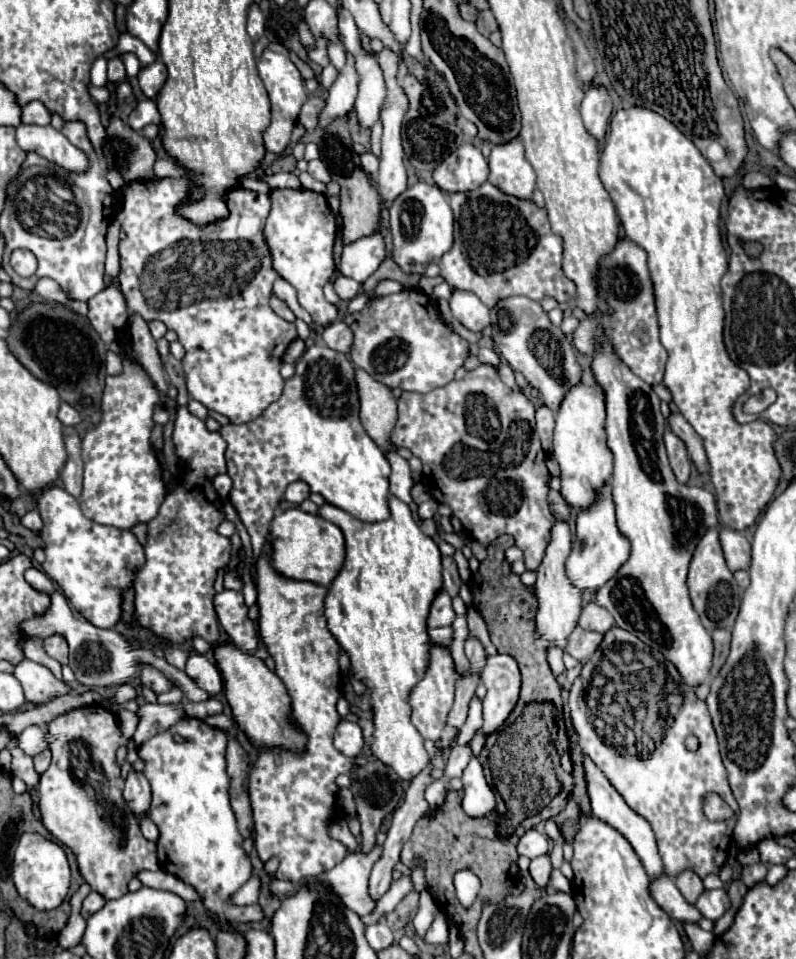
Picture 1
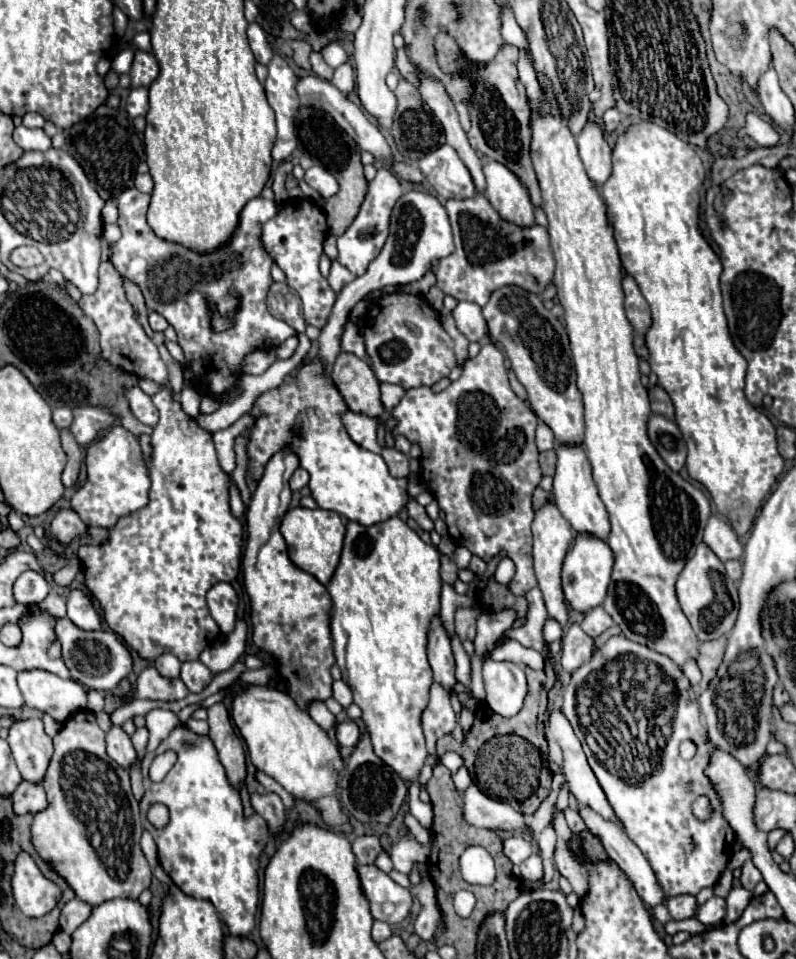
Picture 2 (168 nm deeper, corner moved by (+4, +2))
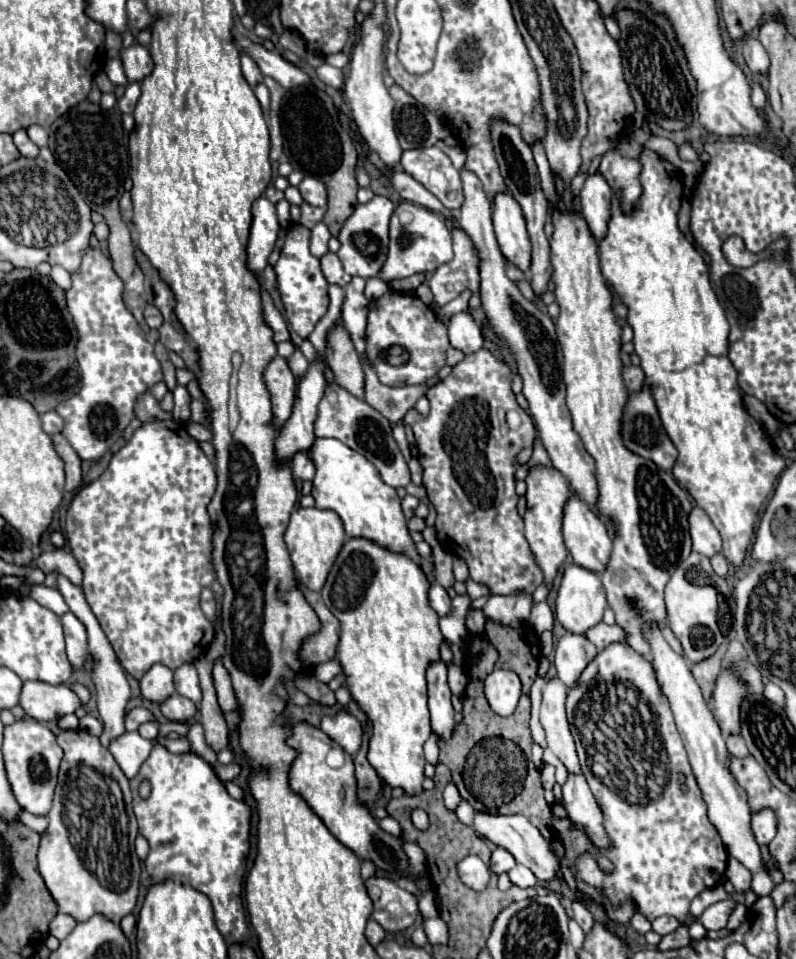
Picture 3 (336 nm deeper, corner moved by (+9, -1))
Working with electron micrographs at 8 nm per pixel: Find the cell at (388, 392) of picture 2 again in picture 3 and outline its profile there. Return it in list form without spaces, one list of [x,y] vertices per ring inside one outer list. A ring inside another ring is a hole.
[[[364,365],[366,385],[364,385],[364,399],[380,411],[388,421],[398,423],[404,415],[416,405],[416,401],[426,394],[430,388],[424,385],[386,387],[378,381],[376,371],[370,365]]]

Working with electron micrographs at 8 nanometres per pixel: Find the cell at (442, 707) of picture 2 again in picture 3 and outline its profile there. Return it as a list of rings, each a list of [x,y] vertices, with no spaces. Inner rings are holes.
[[[430,735],[430,739],[424,743],[424,755],[426,755],[426,761],[436,765],[438,763],[438,741],[434,735]]]

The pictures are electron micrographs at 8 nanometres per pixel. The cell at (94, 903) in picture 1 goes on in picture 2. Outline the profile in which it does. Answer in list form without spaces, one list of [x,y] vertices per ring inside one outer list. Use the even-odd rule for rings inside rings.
[[[73,898],[71,902],[67,902],[63,908],[61,908],[61,930],[67,932],[67,934],[73,934],[75,928],[79,928],[91,914],[93,906],[91,904],[85,904],[83,900],[77,900]]]

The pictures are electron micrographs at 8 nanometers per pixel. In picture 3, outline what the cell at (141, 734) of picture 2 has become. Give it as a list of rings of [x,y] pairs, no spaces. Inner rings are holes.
[[[124,733],[116,739],[112,739],[112,743],[108,745],[108,751],[112,753],[112,757],[116,759],[116,763],[120,765],[120,769],[124,771],[124,775],[128,779],[132,779],[140,765],[146,761],[146,757],[150,755],[150,749],[154,747],[152,741],[140,737],[140,733]]]

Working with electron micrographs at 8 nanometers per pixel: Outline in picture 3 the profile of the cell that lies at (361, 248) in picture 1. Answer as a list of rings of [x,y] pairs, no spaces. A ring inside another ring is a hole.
[[[376,195],[370,203],[366,205],[356,205],[354,213],[346,219],[346,223],[340,229],[340,251],[338,251],[338,259],[342,261],[344,269],[350,275],[358,275],[358,277],[378,277],[380,275],[380,267],[384,265],[384,259],[388,255],[388,225],[390,225],[390,217],[392,217],[394,205],[382,197]]]

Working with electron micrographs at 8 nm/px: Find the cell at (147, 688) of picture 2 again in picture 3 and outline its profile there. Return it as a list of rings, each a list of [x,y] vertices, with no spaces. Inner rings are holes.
[[[172,695],[170,699],[166,699],[162,705],[160,705],[160,711],[166,719],[170,721],[178,721],[178,723],[188,723],[196,717],[198,713],[198,707],[190,701],[190,699],[184,699],[182,695]]]

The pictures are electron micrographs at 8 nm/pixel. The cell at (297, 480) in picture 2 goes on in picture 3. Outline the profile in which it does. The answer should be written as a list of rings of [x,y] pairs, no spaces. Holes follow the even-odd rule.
[[[298,451],[292,457],[292,471],[294,471],[294,479],[300,479],[300,481],[310,481],[314,477],[316,469],[312,459],[308,457],[308,451]]]

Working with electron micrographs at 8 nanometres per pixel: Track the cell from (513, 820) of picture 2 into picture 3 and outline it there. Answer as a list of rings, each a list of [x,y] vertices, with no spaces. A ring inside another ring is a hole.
[[[476,813],[474,817],[474,829],[480,837],[492,841],[498,847],[504,847],[508,853],[514,855],[516,863],[526,865],[538,881],[550,881],[556,877],[558,873],[558,857],[554,853],[554,849],[550,847],[550,843],[542,837],[542,833],[524,817],[524,815],[502,815],[502,817],[494,817],[488,813]]]

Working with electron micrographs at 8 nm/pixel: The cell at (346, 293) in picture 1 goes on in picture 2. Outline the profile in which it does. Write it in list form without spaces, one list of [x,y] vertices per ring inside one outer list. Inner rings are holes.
[[[333,262],[331,264],[331,274],[329,274],[327,280],[329,280],[329,286],[333,288],[333,292],[337,294],[337,292],[341,292],[341,288],[345,284],[349,284],[351,280],[355,280],[355,276],[347,268],[343,268],[339,262]]]

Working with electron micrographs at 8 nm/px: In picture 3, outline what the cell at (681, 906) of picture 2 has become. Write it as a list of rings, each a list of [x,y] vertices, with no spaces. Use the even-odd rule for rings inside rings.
[[[668,915],[658,917],[658,919],[654,919],[654,921],[652,921],[652,931],[654,931],[654,933],[658,933],[660,937],[664,937],[664,935],[668,935],[668,933],[676,931],[678,927],[680,927],[680,923],[678,923],[674,917],[668,917]]]

